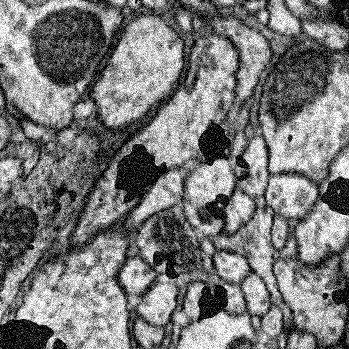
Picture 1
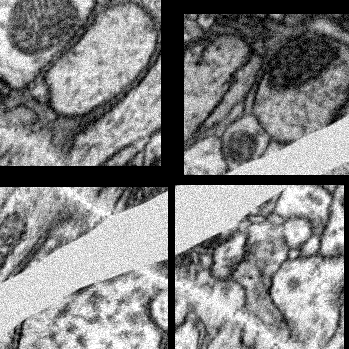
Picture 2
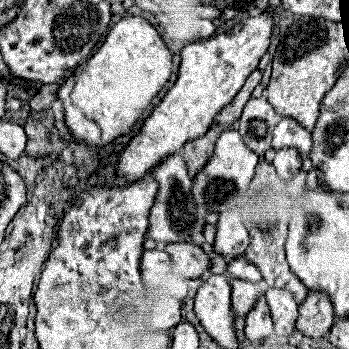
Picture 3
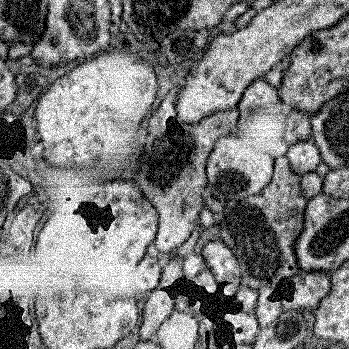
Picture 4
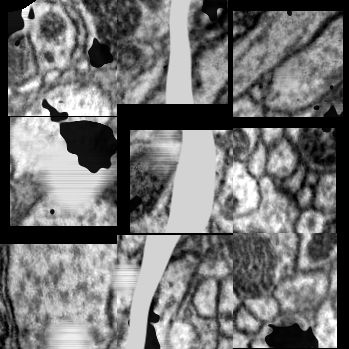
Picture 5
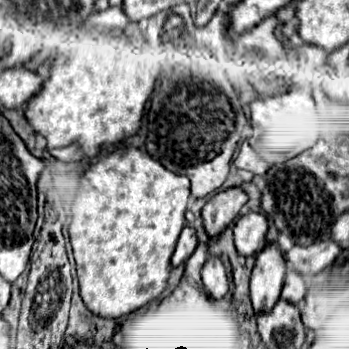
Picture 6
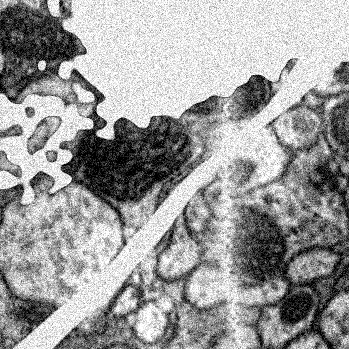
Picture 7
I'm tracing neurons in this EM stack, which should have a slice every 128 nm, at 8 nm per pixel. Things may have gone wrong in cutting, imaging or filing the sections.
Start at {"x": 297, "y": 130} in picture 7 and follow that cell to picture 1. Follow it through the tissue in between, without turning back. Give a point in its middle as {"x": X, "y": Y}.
{"x": 280, "y": 229}

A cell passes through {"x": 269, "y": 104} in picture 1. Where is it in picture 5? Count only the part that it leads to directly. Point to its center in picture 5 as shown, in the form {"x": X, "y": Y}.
{"x": 302, "y": 81}

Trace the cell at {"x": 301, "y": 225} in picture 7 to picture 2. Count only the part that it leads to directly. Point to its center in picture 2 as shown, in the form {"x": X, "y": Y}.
{"x": 266, "y": 256}

